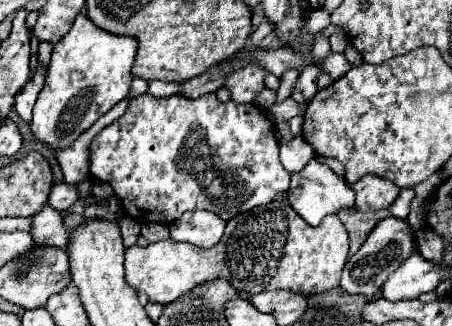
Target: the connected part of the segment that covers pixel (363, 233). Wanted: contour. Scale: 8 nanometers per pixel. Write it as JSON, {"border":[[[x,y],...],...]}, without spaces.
{"border":[[[340,209],[336,215],[344,223],[344,227],[348,229],[348,235],[350,235],[350,255],[352,255],[352,253],[356,253],[360,249],[360,245],[364,243],[368,233],[374,229],[374,225],[378,221],[382,221],[384,217],[390,217],[390,209],[368,211],[368,213],[362,213],[358,209]]]}

